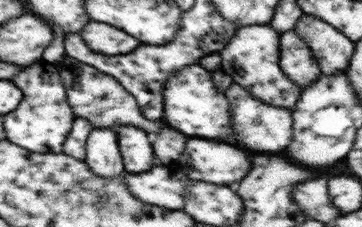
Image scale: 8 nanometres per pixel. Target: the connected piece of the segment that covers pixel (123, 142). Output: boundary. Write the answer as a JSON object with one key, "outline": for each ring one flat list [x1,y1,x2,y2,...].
{"outline":[[122,125,115,127,114,131,118,136,118,147,123,160,125,172,132,172,132,174,140,174,152,168,152,144,148,142,148,133,141,128,136,128,132,125]]}

